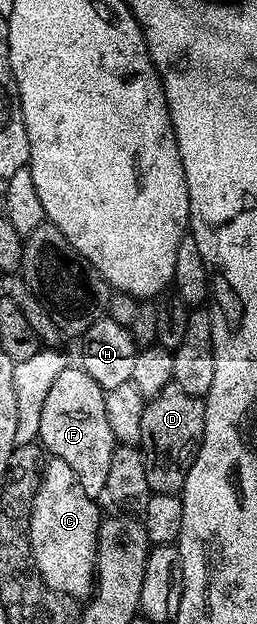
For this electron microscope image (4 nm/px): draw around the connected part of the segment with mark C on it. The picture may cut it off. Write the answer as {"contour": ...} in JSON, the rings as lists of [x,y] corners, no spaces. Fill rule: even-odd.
{"contour":[[[48,458],[41,467],[39,488],[33,497],[29,537],[35,569],[47,587],[83,601],[95,586],[95,546],[99,544],[100,504],[81,489],[77,473],[65,461]]]}

